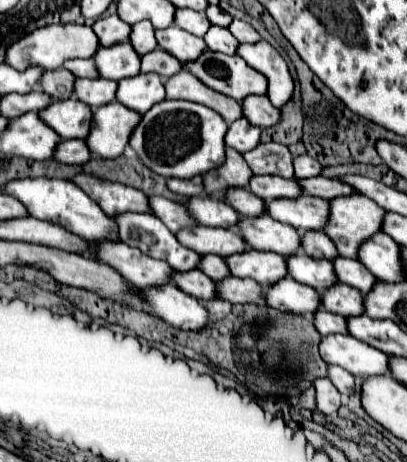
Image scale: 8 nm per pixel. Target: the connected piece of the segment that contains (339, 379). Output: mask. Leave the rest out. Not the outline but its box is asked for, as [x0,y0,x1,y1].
[329,366,355,400]

